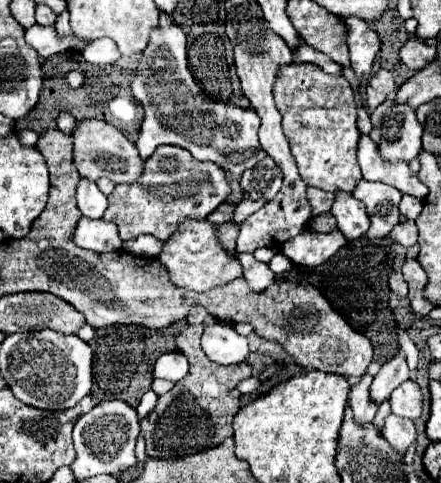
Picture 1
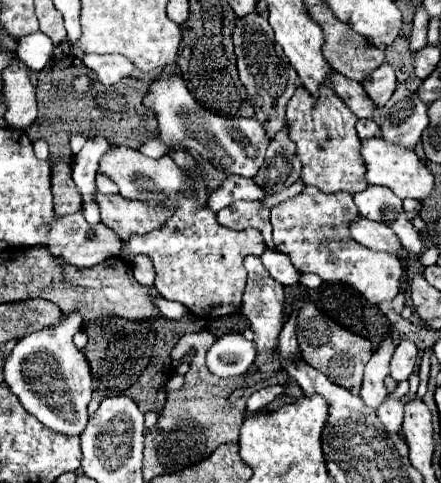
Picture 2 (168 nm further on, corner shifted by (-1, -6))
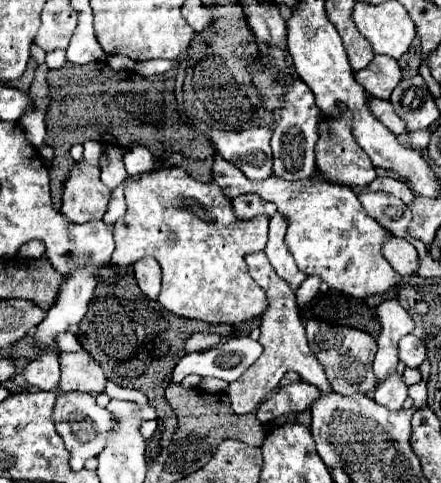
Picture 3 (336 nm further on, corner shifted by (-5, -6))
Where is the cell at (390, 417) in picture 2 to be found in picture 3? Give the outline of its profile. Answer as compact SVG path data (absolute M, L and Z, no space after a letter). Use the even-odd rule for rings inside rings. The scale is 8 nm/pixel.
M391 375L391 379L385 379L377 391L375 391L375 397L373 397L379 405L387 407L389 411L401 411L403 409L403 403L407 399L407 385L403 383L401 375Z

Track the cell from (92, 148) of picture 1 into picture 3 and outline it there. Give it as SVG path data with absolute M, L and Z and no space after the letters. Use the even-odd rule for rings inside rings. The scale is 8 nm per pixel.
M181 167L169 169L155 169L143 173L139 179L125 181L125 201L127 213L115 223L115 253L111 257L113 265L129 267L141 257L155 257L163 269L163 285L159 303L187 319L201 319L213 325L219 323L241 323L253 317L259 317L265 307L267 299L259 285L253 283L253 277L247 273L245 255L263 251L267 243L267 217L259 217L253 221L235 219L231 213L231 201L219 191L219 185L199 183Z

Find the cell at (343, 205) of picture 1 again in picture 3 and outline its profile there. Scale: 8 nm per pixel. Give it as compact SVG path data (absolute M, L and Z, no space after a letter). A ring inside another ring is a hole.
M391 235L389 239L383 241L381 249L383 249L383 257L401 275L417 273L417 251L415 251L415 247L409 241Z

